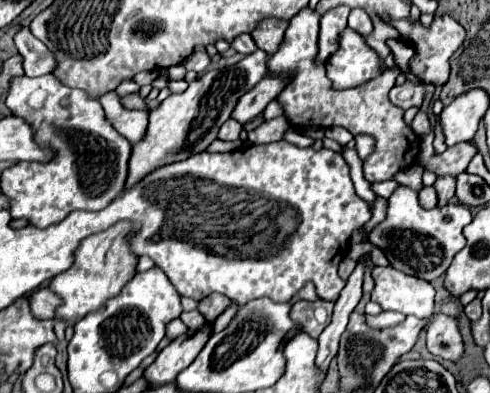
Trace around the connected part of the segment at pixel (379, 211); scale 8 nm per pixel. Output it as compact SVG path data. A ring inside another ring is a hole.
M377 197L377 199L375 199L375 203L373 203L373 217L371 217L371 221L363 227L363 233L365 233L365 237L367 237L367 239L369 239L371 227L377 227L377 225L379 225L379 221L383 221L383 219L385 219L385 211L387 211L387 201L385 201L383 197Z

